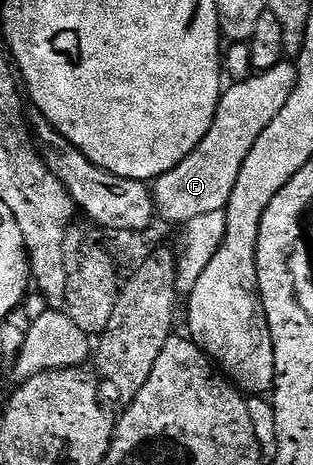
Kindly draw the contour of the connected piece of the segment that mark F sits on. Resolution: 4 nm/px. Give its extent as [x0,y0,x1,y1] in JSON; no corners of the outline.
[152,60,297,227]

